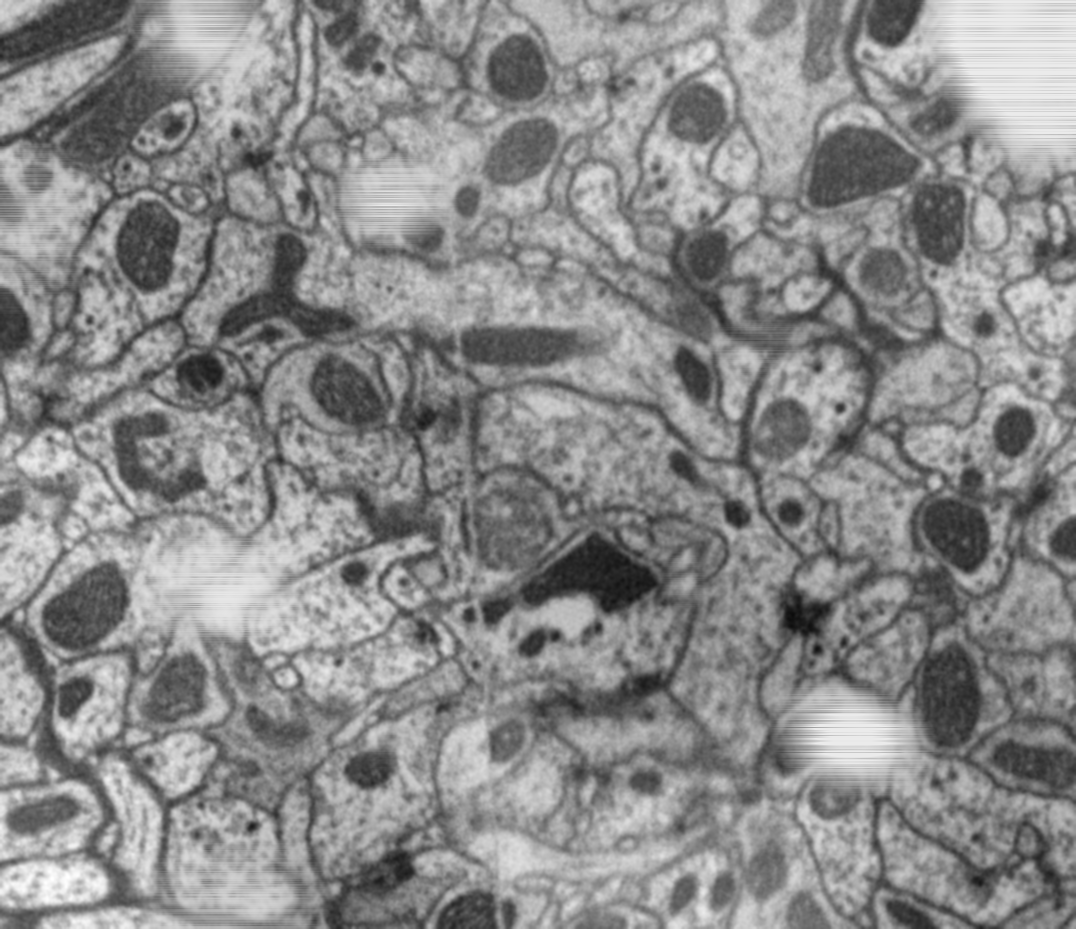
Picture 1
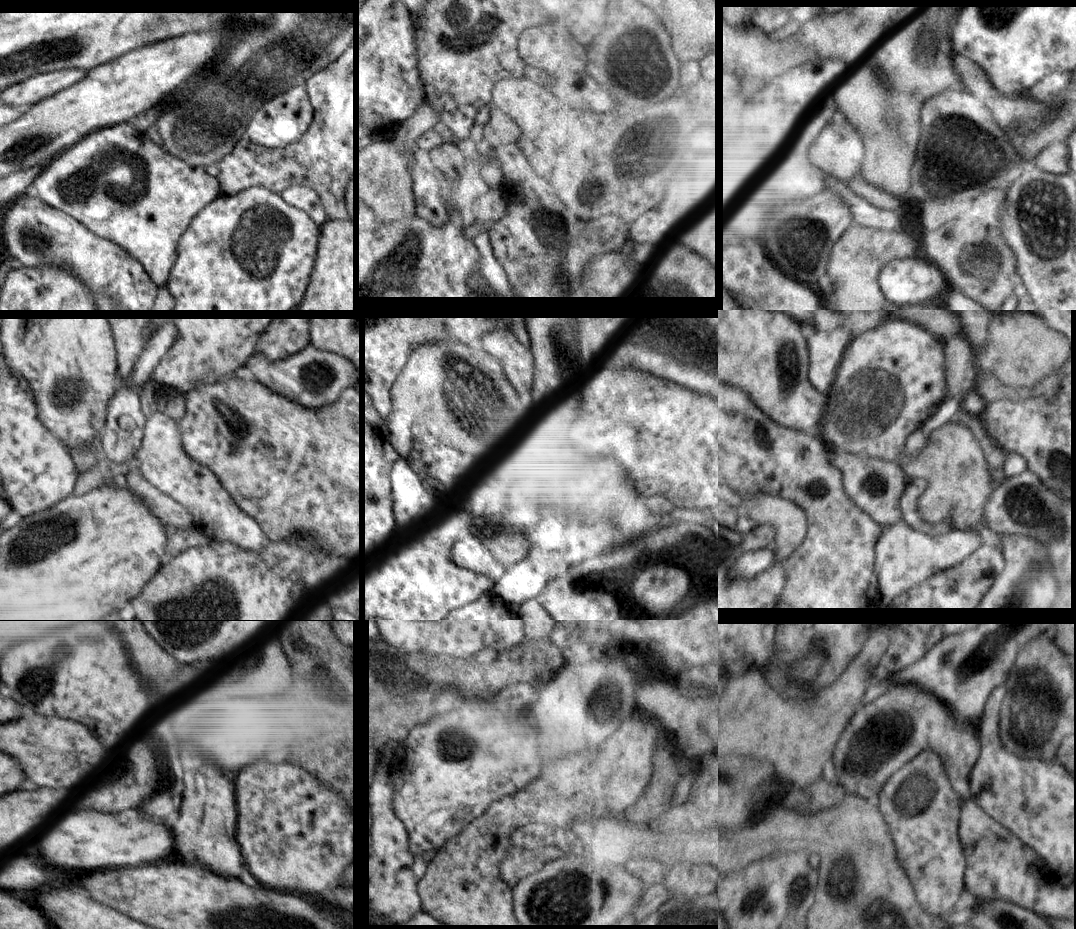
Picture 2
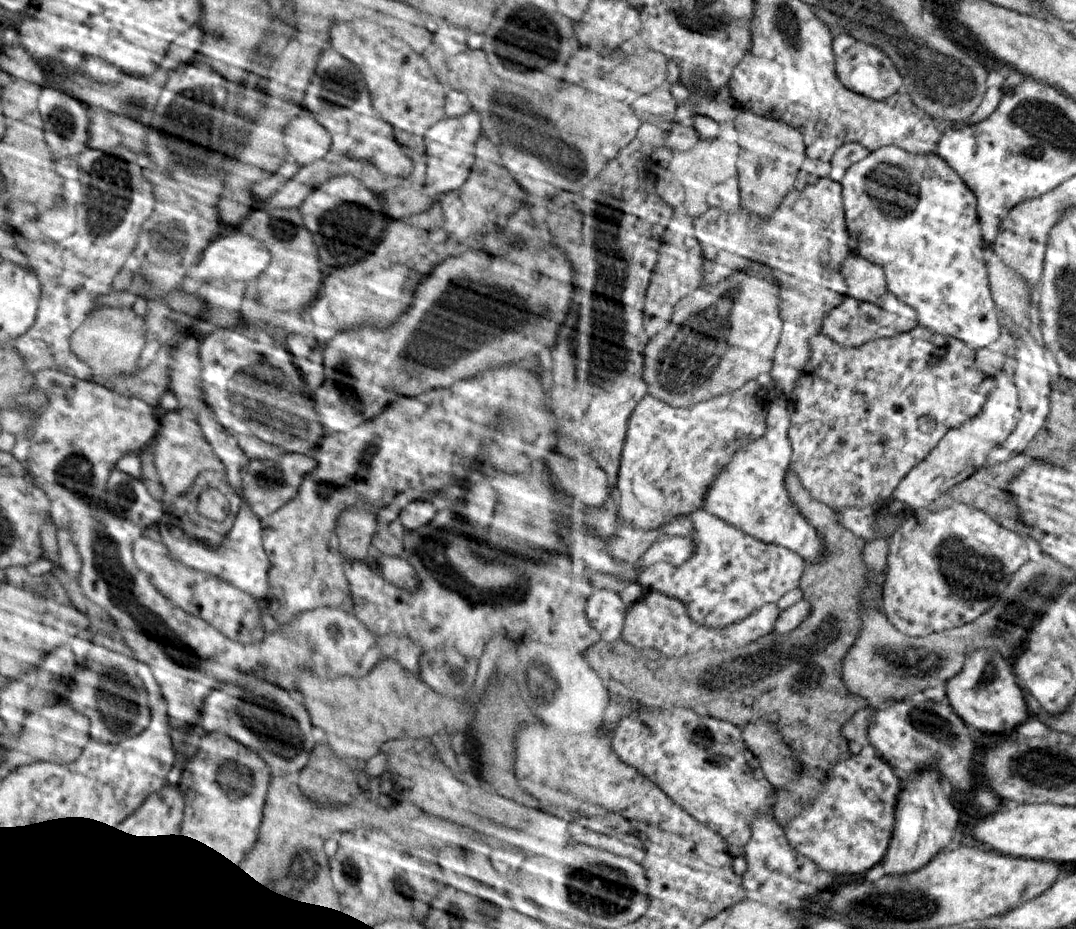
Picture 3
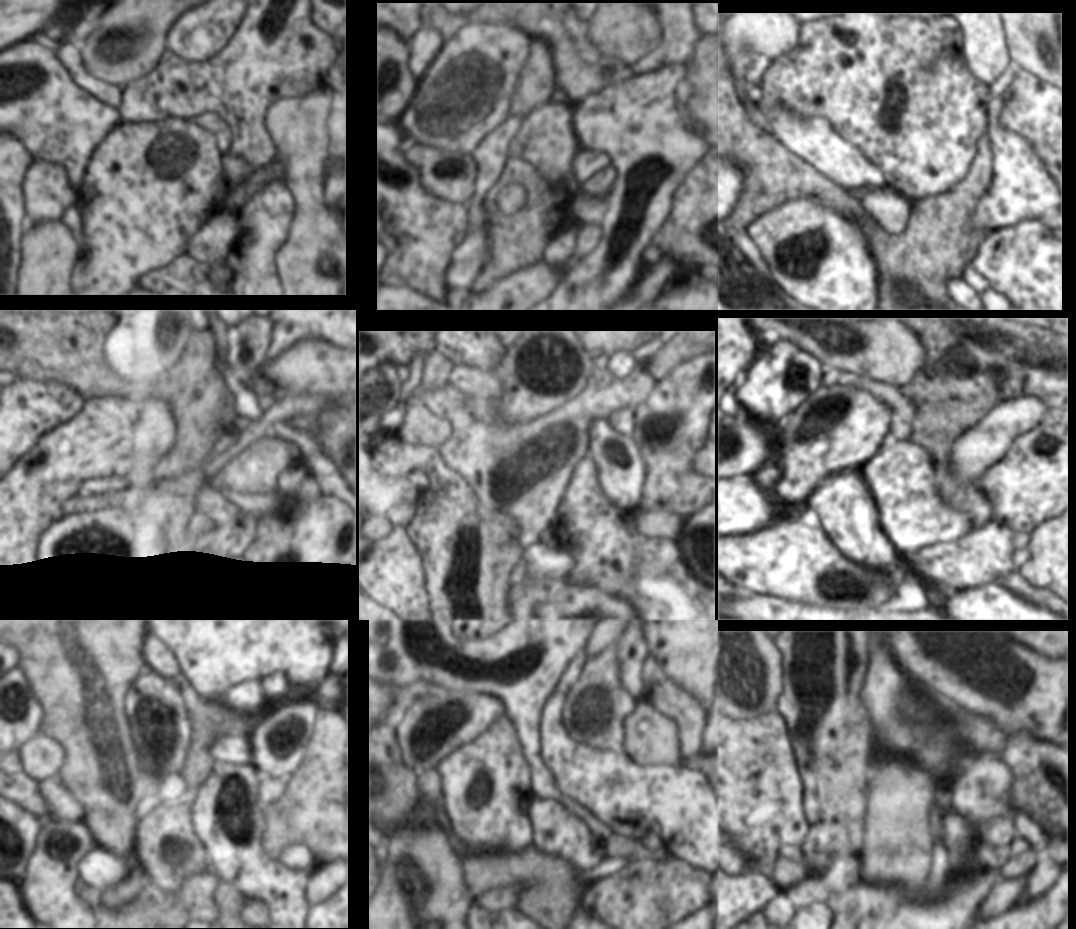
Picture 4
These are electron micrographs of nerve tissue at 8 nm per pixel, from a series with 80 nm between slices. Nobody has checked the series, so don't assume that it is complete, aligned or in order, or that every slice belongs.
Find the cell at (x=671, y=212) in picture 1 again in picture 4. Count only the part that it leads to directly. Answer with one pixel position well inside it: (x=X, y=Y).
(x=12, y=717)

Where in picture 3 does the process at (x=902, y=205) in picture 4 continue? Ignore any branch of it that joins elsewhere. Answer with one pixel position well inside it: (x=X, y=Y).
(x=884, y=664)

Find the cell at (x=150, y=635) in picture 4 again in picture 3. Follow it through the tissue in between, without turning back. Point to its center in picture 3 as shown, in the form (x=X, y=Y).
(x=181, y=51)

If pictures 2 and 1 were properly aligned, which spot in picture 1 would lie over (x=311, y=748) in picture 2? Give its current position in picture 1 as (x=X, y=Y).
(x=240, y=783)

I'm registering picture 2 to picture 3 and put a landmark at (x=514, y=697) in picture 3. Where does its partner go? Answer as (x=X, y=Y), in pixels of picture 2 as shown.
(x=637, y=707)

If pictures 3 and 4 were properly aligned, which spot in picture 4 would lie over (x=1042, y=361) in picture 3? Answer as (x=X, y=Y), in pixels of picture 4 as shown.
(x=734, y=41)

